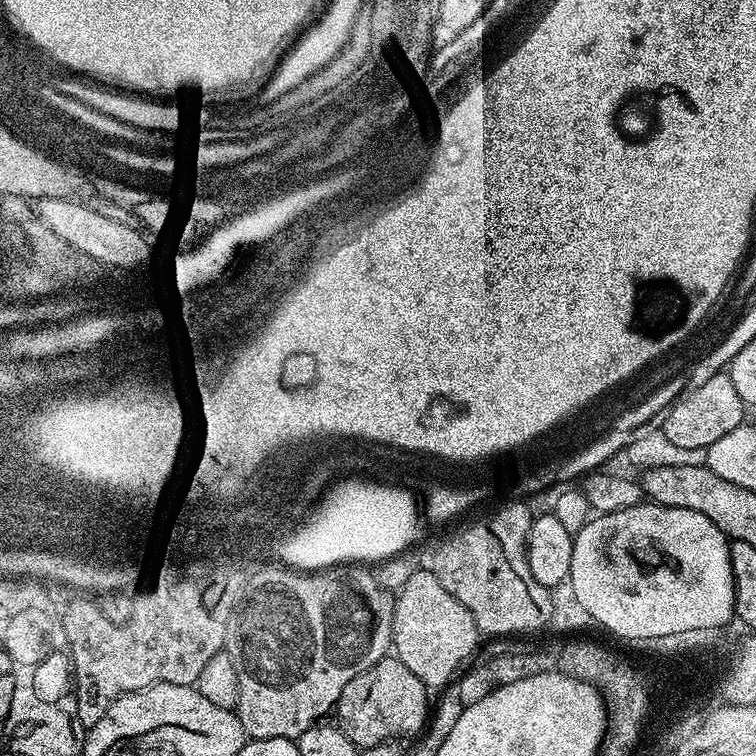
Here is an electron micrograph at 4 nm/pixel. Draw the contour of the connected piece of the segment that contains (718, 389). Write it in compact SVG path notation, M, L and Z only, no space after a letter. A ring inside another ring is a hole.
M721 371L710 379L707 383L697 389L685 391L680 399L663 413L662 430L670 442L675 442L677 446L686 446L686 450L707 450L711 444L718 442L718 438L730 434L740 424L745 423L746 405L742 398L738 398L738 390L734 382L729 378L727 371Z

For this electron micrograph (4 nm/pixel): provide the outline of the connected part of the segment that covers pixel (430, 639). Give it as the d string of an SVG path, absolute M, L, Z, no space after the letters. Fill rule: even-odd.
M417 570L395 593L394 599L392 648L396 659L402 661L429 689L443 689L451 681L448 679L473 659L472 651L478 639L474 614L447 591L430 570Z

